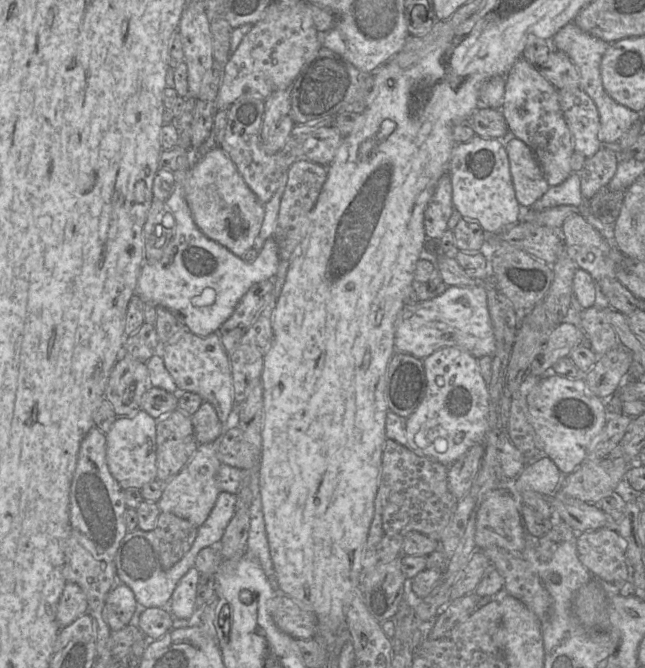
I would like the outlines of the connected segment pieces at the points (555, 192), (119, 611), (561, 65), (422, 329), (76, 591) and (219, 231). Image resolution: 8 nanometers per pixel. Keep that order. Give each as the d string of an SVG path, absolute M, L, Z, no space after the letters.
M572 173L562 184L550 186L547 192L539 198L529 209L542 211L559 205L579 207L584 202L581 194L580 176Z
M120 583L110 591L104 608L104 618L111 631L119 631L129 625L136 604L134 593L126 584Z
M552 50L542 64L534 67L556 89L580 88L577 68L568 56L560 51Z
M479 284L472 287L449 286L446 291L427 301L418 301L414 305L403 306L394 329L394 351L411 354L424 359L443 347L458 347L470 353L476 359L491 356L496 352L496 339L488 309L487 293Z
M67 582L61 594L56 622L60 629L72 624L84 615L88 609L87 597L80 586L74 582Z
M219 146L202 157L194 157L188 170L179 177L179 184L195 224L205 236L239 257L253 248L263 222L264 204L259 202Z

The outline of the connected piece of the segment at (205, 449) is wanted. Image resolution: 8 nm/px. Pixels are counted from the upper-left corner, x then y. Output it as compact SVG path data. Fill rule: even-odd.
M220 437L214 442L199 444L191 460L174 478L163 485L161 498L157 502L161 512L184 518L197 528L205 522L220 493L217 486L217 473L221 465L217 457L219 444Z

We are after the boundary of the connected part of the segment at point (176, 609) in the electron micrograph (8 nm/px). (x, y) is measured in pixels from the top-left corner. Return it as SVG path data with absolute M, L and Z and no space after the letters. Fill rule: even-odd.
M192 567L177 584L170 600L174 618L190 619L198 610L196 606L197 585L200 573Z

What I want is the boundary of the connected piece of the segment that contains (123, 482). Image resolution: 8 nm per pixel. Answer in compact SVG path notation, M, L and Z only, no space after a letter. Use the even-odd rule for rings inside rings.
M143 409L128 416L119 416L106 433L106 460L112 476L123 490L141 489L157 479L157 420Z

